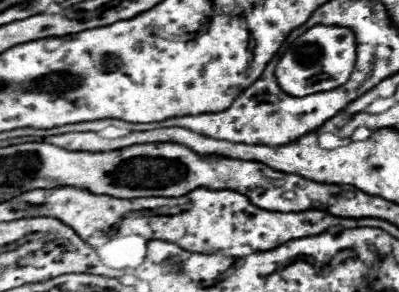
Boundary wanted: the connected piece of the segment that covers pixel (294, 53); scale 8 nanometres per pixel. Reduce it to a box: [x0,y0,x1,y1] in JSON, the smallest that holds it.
[276,26,356,96]

